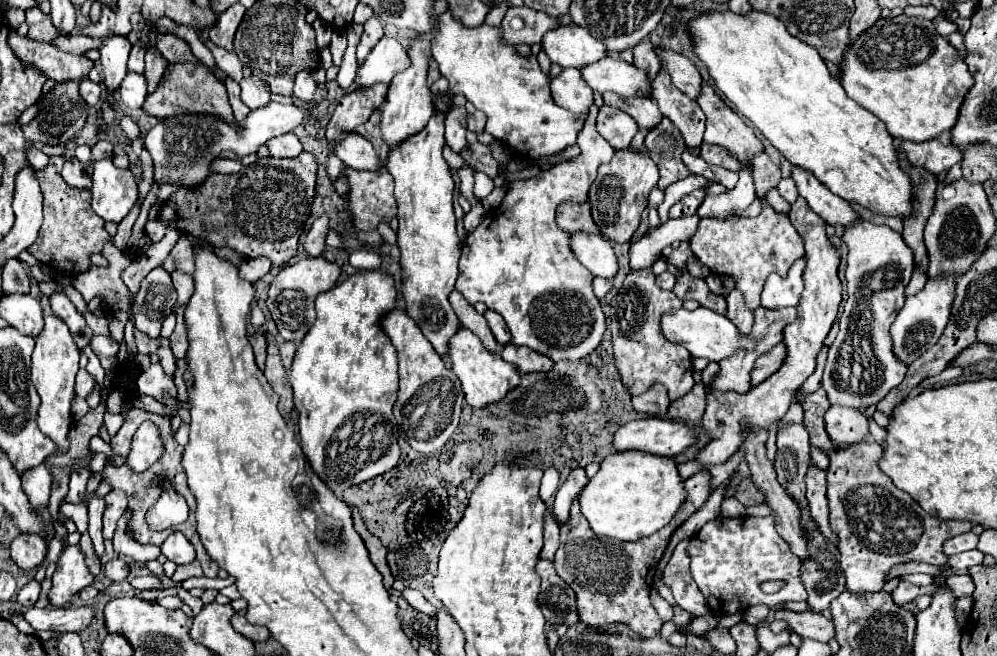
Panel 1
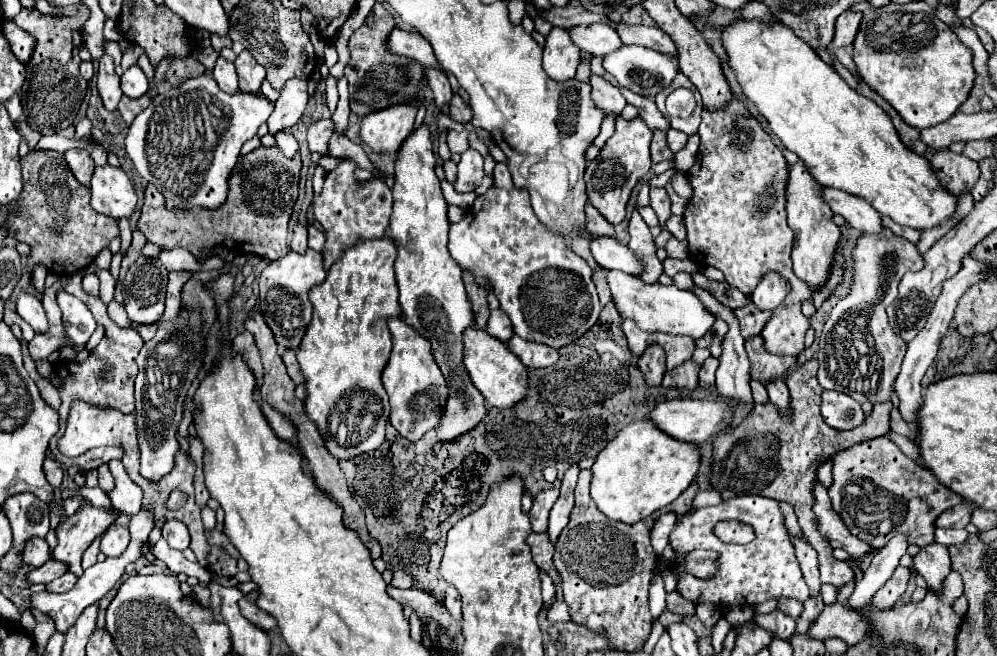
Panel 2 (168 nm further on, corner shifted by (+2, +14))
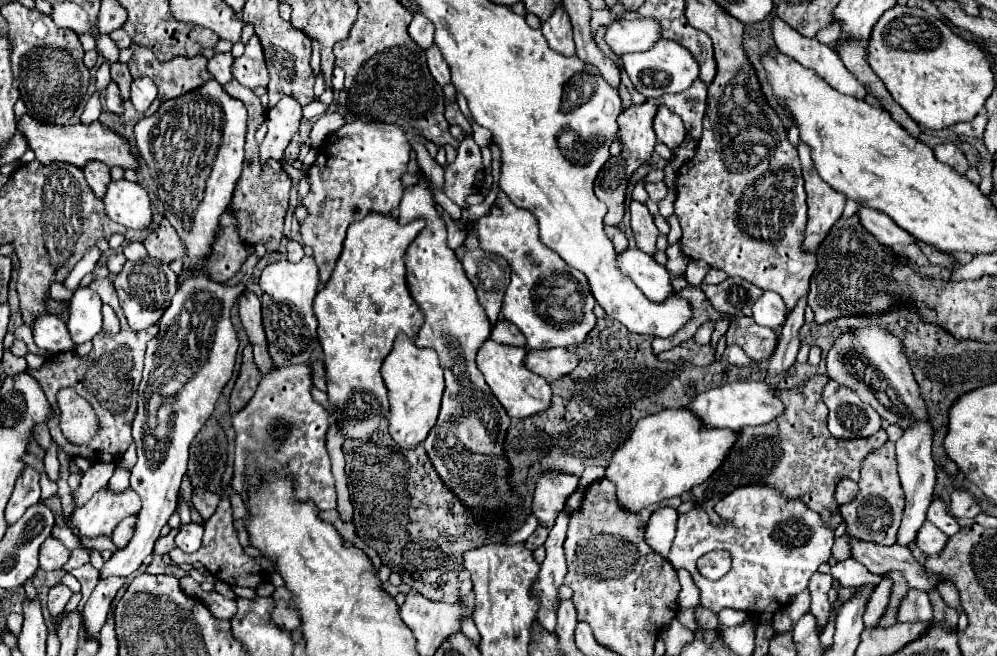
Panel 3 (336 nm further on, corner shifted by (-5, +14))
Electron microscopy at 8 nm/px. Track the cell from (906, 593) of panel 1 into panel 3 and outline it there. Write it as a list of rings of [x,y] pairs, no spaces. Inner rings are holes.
[[[883,578],[883,580],[875,586],[873,594],[869,596],[867,608],[865,608],[865,612],[863,612],[863,624],[865,624],[865,628],[875,626],[875,624],[879,622],[879,618],[883,616],[883,612],[885,612],[885,608],[887,608],[887,602],[889,602],[891,584],[893,584],[891,578]]]

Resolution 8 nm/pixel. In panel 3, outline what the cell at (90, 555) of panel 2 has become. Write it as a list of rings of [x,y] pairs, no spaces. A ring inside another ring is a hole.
[[[85,564],[85,566],[81,566],[81,568],[75,568],[75,572],[71,572],[77,580],[79,580],[79,584],[81,584],[81,594],[83,594],[83,598],[81,598],[81,602],[79,602],[79,606],[77,606],[77,612],[81,614],[83,612],[83,604],[87,602],[87,598],[89,598],[89,594],[93,592],[93,588],[95,588],[95,584],[97,584],[97,572],[95,572],[95,568],[91,566],[91,564]]]

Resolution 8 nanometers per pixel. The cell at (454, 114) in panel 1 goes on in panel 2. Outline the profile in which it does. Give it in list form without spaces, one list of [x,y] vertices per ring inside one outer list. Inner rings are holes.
[[[432,68],[426,70],[426,74],[428,74],[428,84],[430,84],[432,92],[434,92],[436,106],[448,106],[452,96],[454,96],[454,92],[450,88],[450,82],[448,82],[446,74],[440,72],[440,70],[432,70]]]

